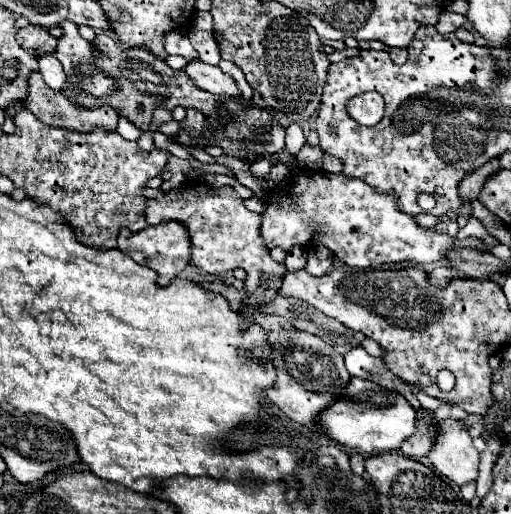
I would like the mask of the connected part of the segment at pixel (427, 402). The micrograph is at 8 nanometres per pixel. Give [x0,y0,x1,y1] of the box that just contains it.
[411,386,452,411]

